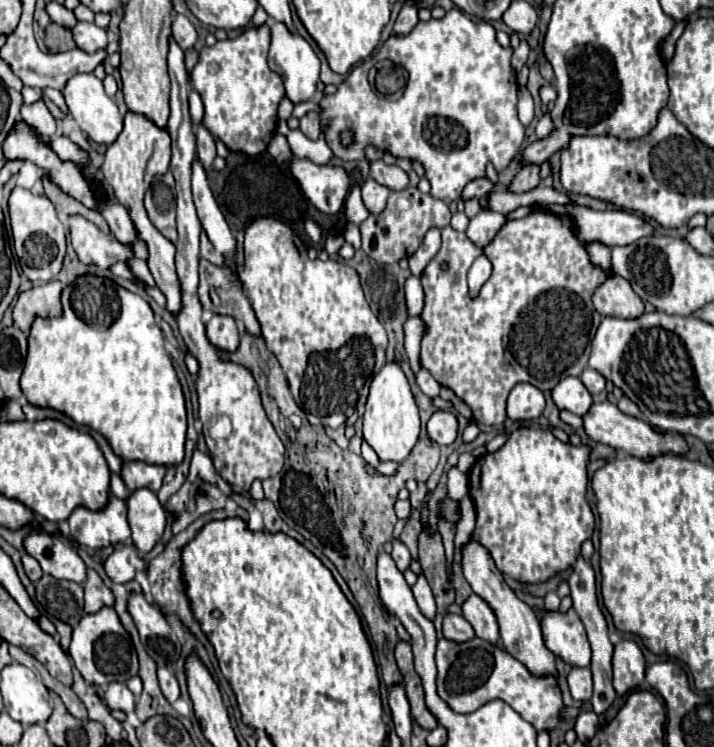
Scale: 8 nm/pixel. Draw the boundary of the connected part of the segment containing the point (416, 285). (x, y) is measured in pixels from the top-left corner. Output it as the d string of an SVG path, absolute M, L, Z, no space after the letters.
M410 277L404 287L406 287L408 313L410 313L412 317L414 317L414 315L420 315L420 313L422 313L422 307L424 307L424 291L422 291L420 279L418 279L418 277Z

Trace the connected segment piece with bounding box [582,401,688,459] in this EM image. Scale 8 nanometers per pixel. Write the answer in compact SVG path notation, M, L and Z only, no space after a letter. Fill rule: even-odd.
M596 401L596 403L592 403L590 411L582 417L582 421L584 421L584 431L586 431L586 435L592 441L604 443L604 445L608 445L608 447L612 447L616 451L624 451L626 455L634 455L634 457L640 457L640 459L652 459L654 455L660 455L664 451L672 451L672 453L688 451L686 441L680 435L676 435L676 433L660 435L646 421L622 413L610 401Z

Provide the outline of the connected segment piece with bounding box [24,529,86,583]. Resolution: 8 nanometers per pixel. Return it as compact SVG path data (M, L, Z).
M34 529L24 537L24 551L40 563L44 573L56 579L70 579L82 583L86 577L86 565L82 557L58 537Z

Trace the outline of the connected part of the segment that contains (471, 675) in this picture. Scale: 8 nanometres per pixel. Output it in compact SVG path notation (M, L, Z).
M478 637L468 643L454 643L440 639L436 647L438 665L438 693L456 713L472 713L484 703L502 699L526 721L530 721L538 731L550 731L562 719L562 693L554 677L532 677L520 661L516 661L508 651L498 645L488 645Z

